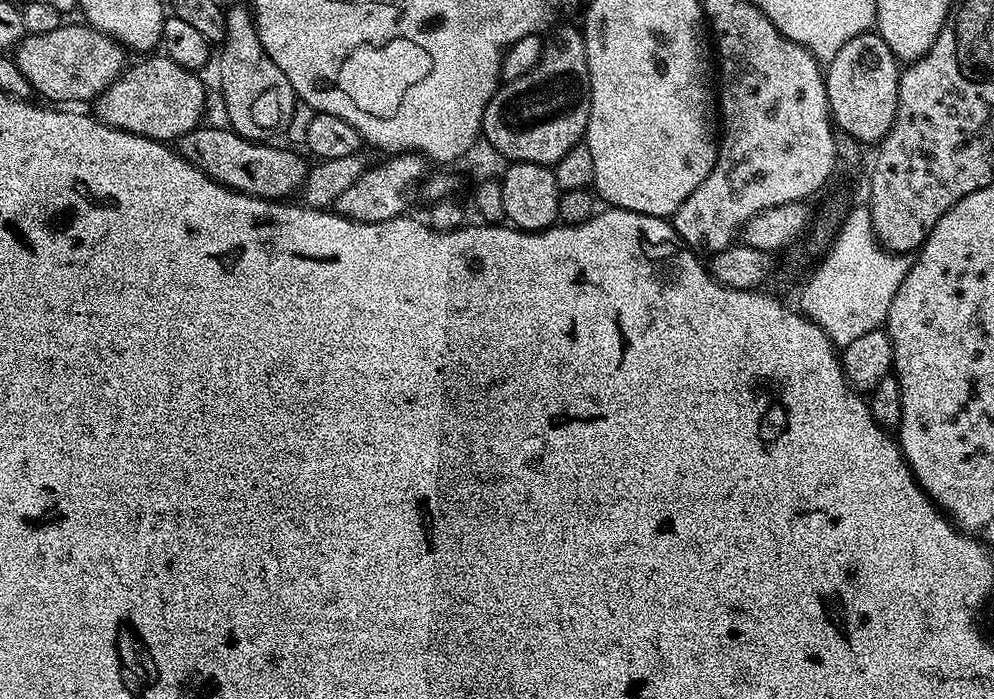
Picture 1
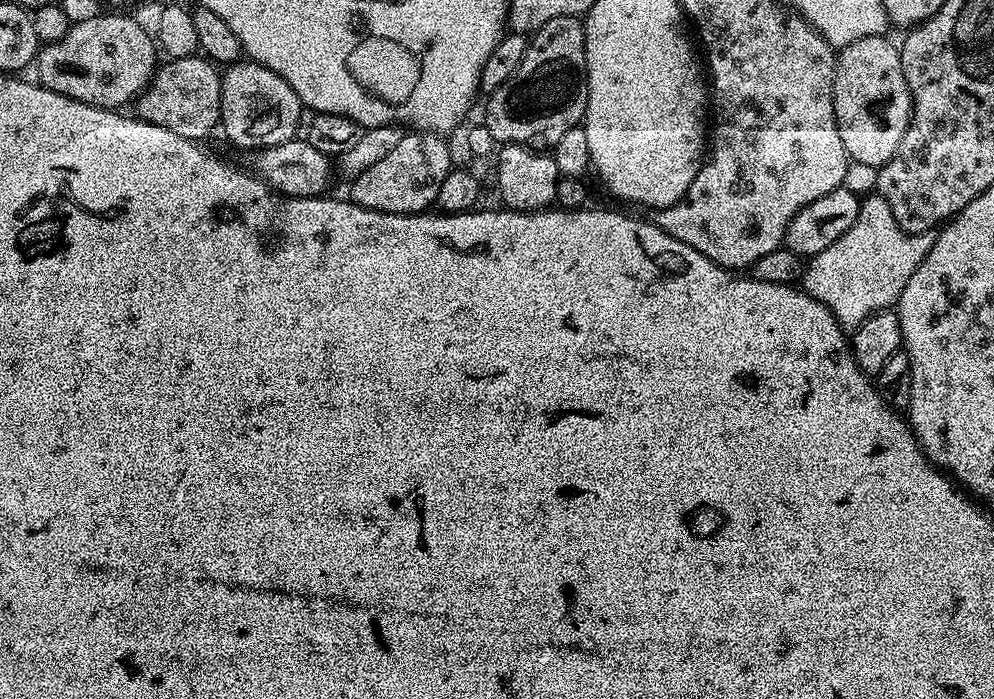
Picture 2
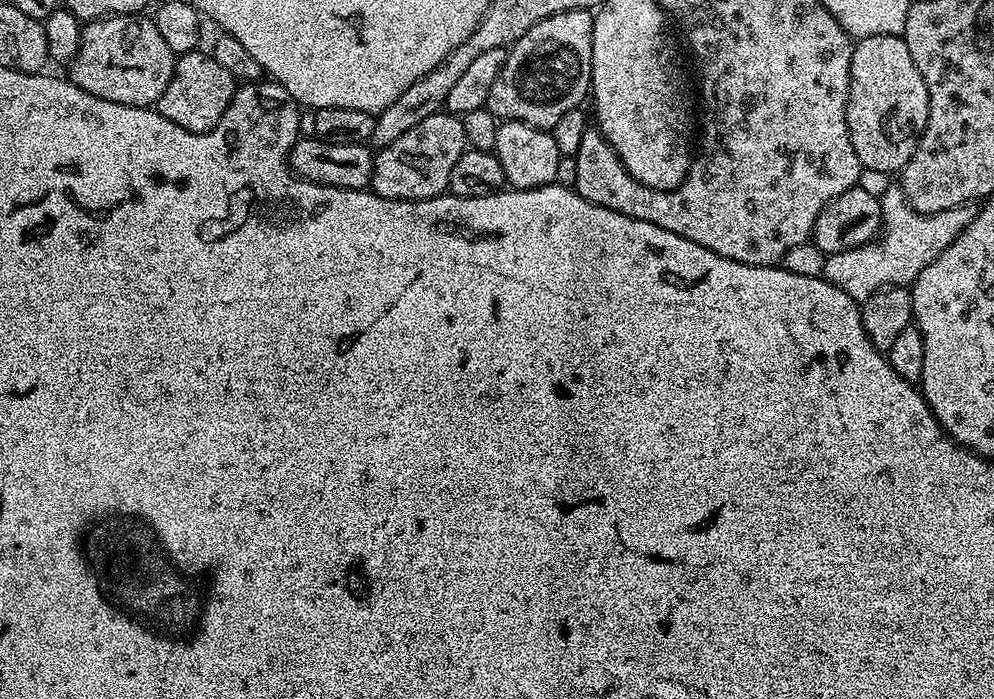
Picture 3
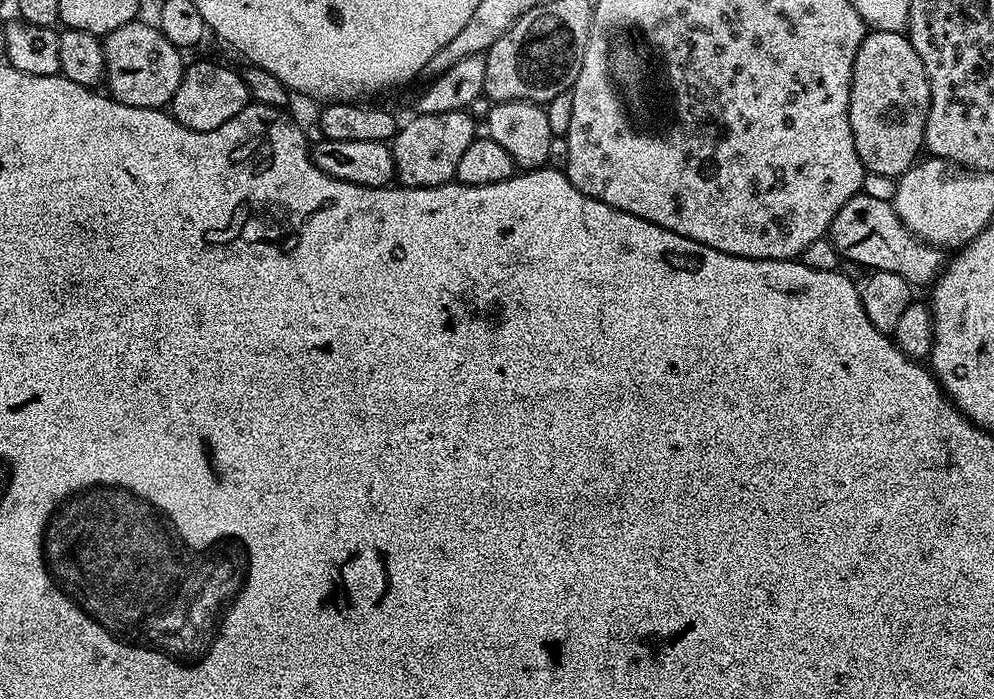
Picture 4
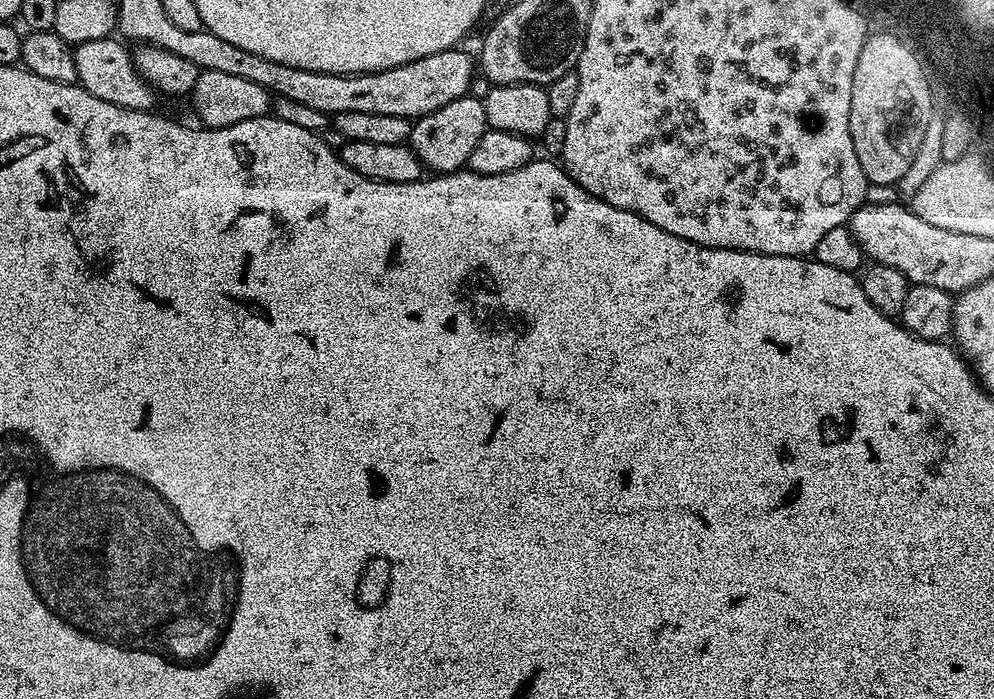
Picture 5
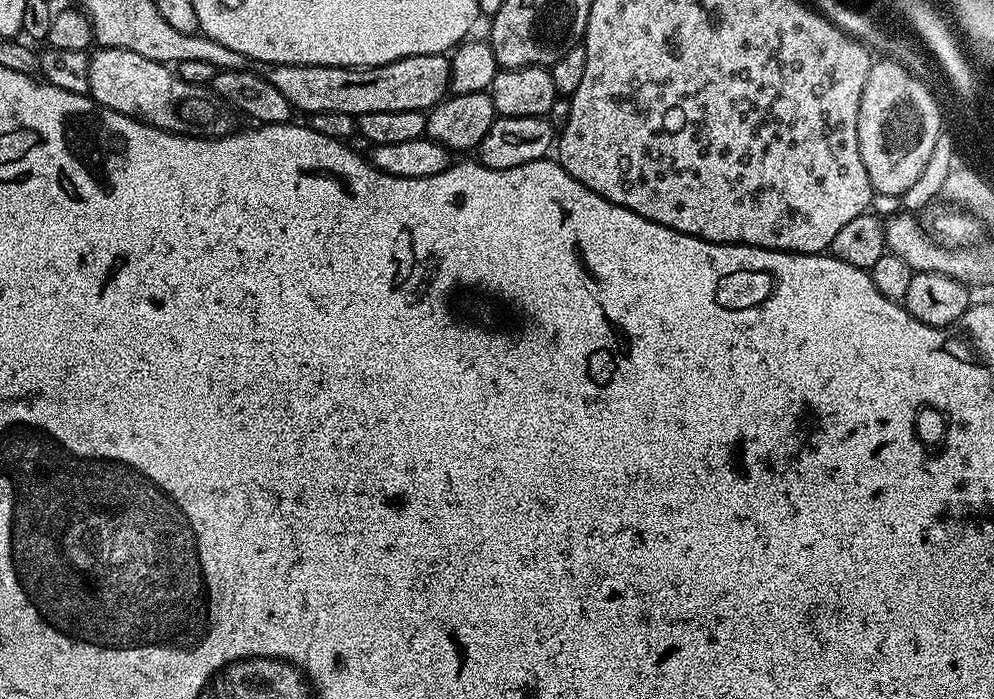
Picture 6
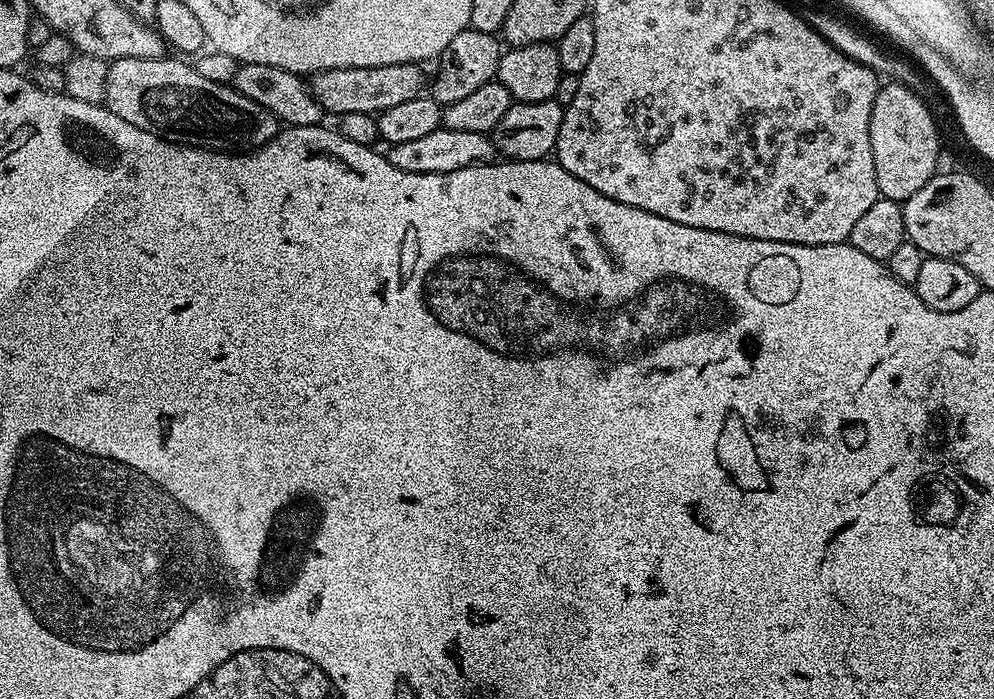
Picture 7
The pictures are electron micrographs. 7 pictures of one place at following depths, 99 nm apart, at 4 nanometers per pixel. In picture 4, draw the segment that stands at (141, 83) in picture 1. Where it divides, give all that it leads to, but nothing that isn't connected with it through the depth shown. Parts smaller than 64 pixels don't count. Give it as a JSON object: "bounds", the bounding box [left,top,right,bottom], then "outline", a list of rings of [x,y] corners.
{"bounds":[170,60,250,132],"outline":[[[200,60],[197,64],[189,63],[185,67],[182,82],[178,82],[178,90],[172,99],[170,112],[182,126],[205,132],[218,130],[222,122],[230,122],[230,118],[237,116],[248,103],[250,97],[246,82],[239,71],[235,72],[224,64],[211,64],[208,60]]]}

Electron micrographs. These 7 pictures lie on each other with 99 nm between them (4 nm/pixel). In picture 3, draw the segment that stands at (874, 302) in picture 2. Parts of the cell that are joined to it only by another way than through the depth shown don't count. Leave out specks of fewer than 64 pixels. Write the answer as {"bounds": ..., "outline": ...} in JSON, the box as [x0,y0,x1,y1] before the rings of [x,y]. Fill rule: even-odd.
{"bounds":[823,182,976,302],"outline":[[[892,182],[880,197],[880,235],[870,244],[863,244],[854,250],[842,250],[833,256],[824,258],[823,279],[830,281],[838,290],[850,294],[850,298],[863,302],[879,288],[889,288],[892,284],[911,286],[918,278],[921,266],[934,262],[966,226],[976,216],[975,207],[959,204],[950,210],[938,210],[934,214],[916,212],[904,196],[899,183]],[[908,256],[917,260],[917,264],[908,264]]]}

